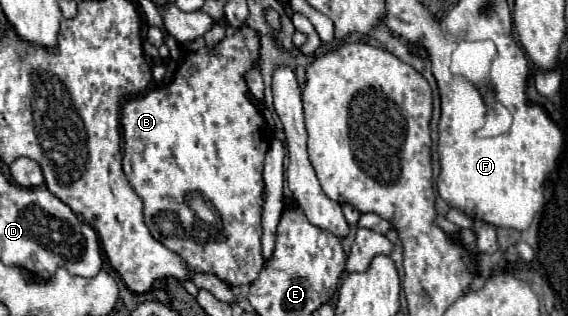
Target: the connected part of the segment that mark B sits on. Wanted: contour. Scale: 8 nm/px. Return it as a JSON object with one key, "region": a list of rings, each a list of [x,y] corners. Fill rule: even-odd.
{"region":[[[250,27],[226,29],[226,39],[212,51],[204,41],[184,45],[186,61],[178,67],[170,85],[132,97],[122,107],[124,173],[136,195],[144,201],[144,223],[164,247],[178,253],[194,271],[218,275],[228,285],[250,285],[262,271],[262,197],[264,155],[270,147],[270,129],[262,113],[248,97],[242,73],[258,63],[260,41]],[[200,195],[210,209],[210,225],[200,221],[190,197]]]}

